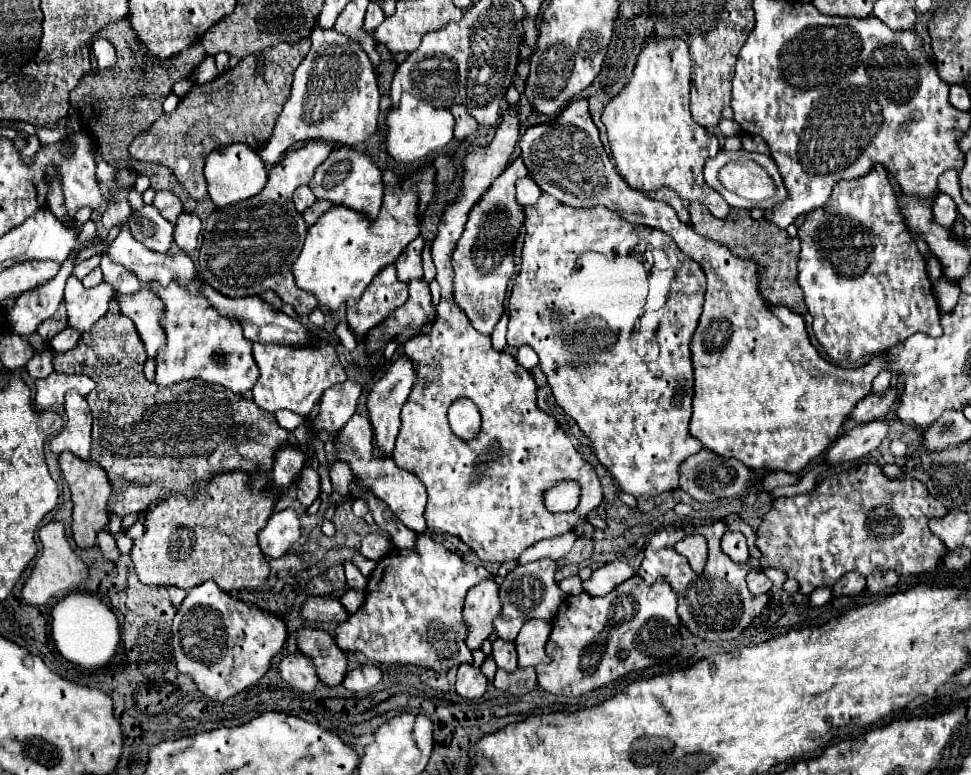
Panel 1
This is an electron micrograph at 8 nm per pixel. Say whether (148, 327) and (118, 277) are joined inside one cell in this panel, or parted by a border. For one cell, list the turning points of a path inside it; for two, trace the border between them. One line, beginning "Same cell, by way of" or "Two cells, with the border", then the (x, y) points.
Two cells, with the border (118, 297), (120, 295), (135, 294), (137, 292), (140, 292), (141, 290), (144, 290), (147, 286)

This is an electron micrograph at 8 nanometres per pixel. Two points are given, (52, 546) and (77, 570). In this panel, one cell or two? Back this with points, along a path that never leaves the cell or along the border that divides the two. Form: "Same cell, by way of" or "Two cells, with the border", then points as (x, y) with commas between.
Same cell, by way of (65, 558)

